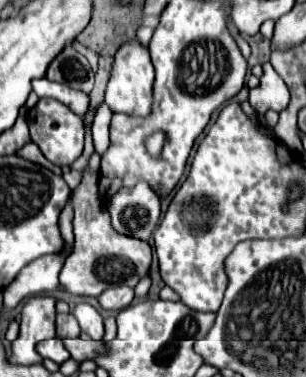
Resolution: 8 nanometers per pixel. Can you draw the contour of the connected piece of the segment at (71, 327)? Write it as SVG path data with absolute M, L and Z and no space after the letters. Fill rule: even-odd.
M71 313L57 315L57 337L77 337L79 325Z

